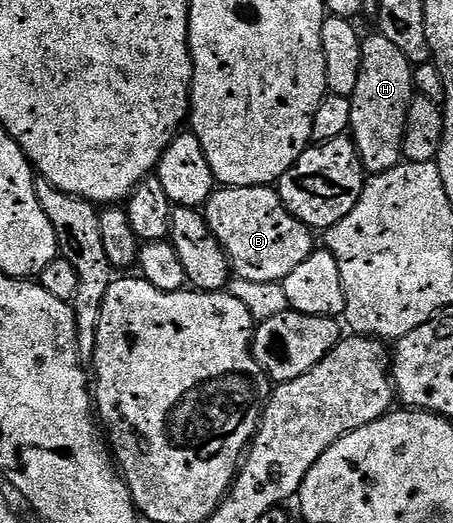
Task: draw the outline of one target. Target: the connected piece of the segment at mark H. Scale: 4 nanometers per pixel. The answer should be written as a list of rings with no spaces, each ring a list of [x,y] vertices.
[[[380,34],[366,36],[362,41],[362,65],[356,78],[356,88],[350,95],[349,135],[362,159],[367,173],[377,174],[392,170],[403,163],[402,139],[406,129],[406,114],[415,91],[414,73],[408,58],[400,54],[388,38]]]

